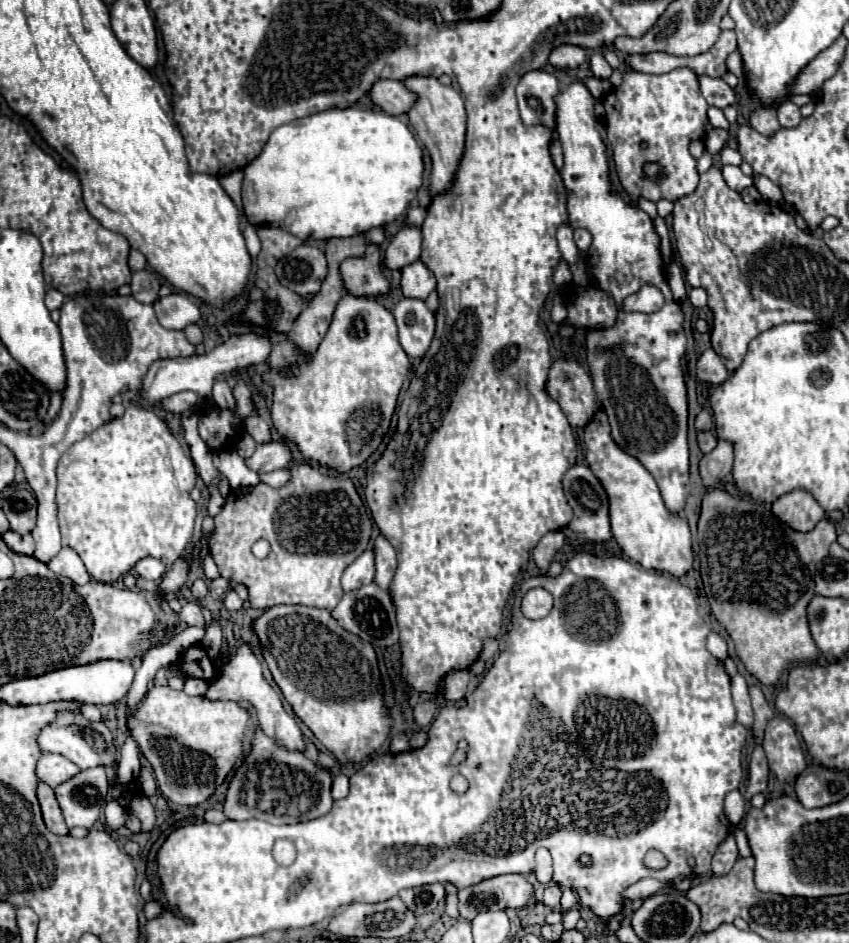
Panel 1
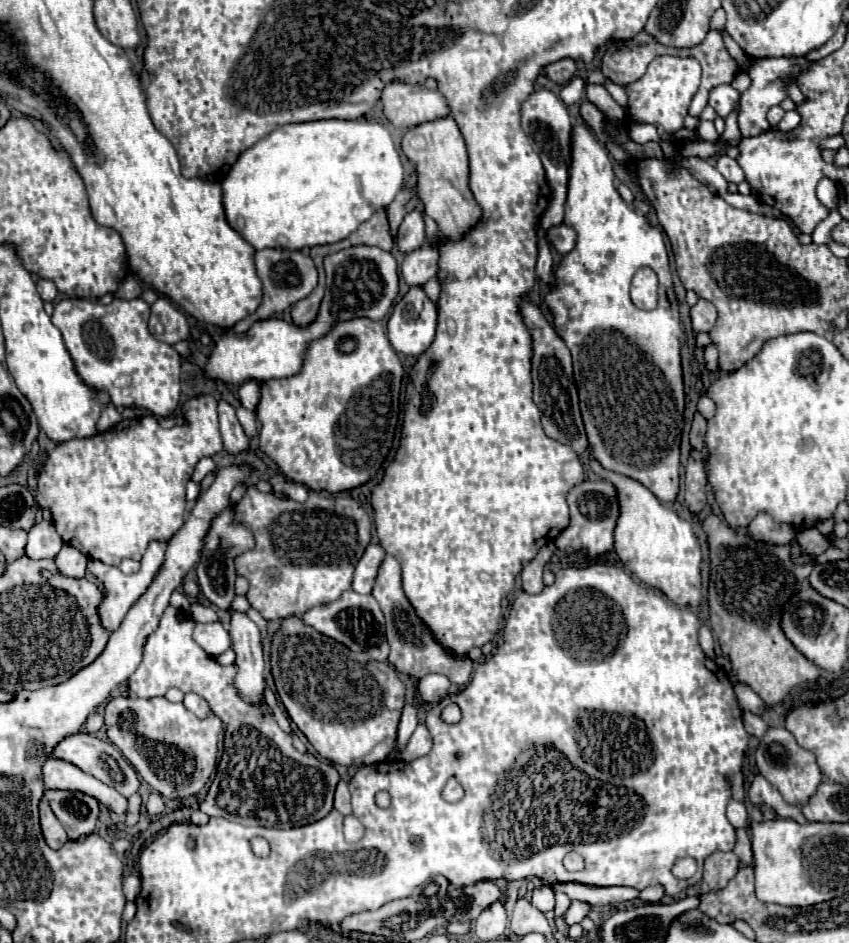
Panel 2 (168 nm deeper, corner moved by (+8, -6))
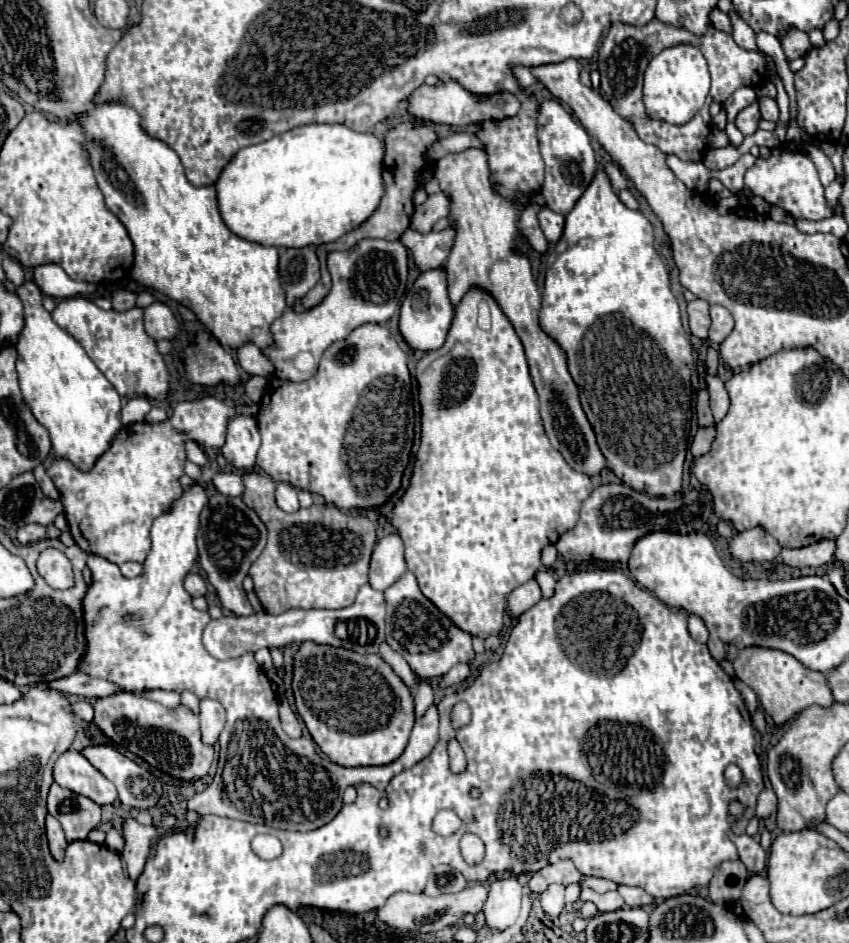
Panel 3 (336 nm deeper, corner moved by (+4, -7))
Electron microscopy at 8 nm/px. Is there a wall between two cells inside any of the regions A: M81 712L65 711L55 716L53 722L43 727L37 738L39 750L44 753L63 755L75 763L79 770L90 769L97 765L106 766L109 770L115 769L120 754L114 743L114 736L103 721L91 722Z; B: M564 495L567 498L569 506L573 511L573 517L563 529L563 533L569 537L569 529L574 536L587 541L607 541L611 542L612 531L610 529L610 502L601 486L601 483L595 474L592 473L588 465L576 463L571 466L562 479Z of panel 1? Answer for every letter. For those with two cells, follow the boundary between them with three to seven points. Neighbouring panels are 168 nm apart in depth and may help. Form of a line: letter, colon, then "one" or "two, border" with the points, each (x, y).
A: one
B: one

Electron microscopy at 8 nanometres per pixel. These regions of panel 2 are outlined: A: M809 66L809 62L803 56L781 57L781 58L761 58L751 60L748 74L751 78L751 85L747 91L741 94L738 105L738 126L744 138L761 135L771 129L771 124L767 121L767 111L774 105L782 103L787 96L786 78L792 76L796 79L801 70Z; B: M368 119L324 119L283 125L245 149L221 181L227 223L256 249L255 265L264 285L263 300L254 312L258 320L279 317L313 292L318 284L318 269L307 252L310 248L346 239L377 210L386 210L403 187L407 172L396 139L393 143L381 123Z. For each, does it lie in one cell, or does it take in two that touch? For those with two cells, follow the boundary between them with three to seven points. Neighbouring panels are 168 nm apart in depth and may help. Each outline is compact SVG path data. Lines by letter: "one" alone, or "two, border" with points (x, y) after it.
A: one
B: two, border (256, 251), (265, 247), (301, 249), (306, 251)

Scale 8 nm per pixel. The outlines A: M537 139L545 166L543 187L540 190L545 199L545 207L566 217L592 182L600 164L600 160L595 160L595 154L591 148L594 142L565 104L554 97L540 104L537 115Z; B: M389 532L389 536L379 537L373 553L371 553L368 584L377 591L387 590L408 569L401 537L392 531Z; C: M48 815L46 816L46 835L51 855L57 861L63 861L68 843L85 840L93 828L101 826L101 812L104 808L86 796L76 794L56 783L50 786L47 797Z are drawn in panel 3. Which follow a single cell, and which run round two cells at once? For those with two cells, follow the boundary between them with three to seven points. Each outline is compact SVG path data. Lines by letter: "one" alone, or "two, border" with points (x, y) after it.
A: one
B: one
C: two, border (48, 814), (50, 813), (59, 822), (68, 842)

